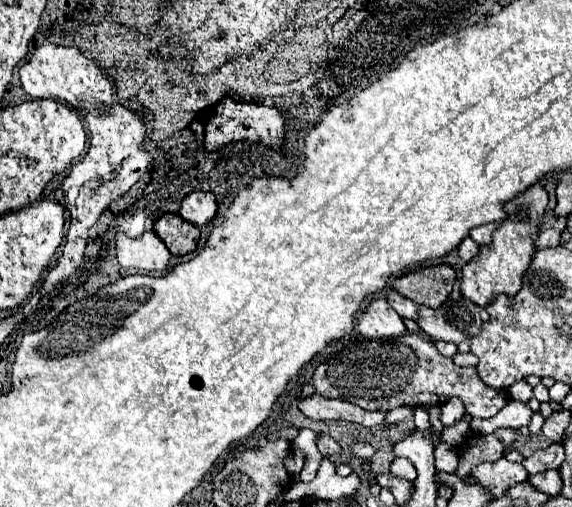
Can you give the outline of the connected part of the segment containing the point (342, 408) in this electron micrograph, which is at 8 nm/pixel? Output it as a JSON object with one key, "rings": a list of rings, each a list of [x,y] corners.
{"rings":[[[311,395],[307,399],[301,399],[299,409],[303,415],[307,415],[309,419],[315,419],[315,421],[341,419],[341,421],[359,423],[367,429],[383,425],[383,421],[387,417],[385,411],[365,411],[359,405],[353,405],[353,403],[347,403],[341,399],[325,399],[321,395]]]}

